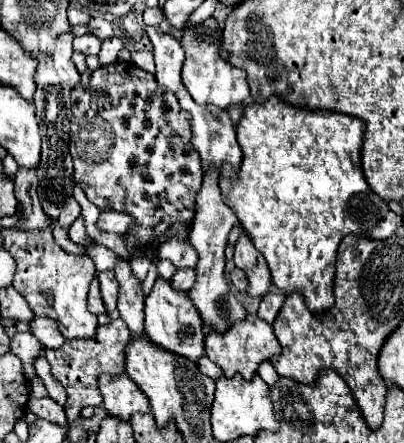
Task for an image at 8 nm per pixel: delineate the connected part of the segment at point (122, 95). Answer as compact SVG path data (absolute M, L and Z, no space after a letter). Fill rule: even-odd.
M116 61L112 65L98 67L96 71L86 69L82 73L80 83L72 91L72 127L70 129L72 129L70 155L74 161L74 177L80 181L86 197L100 211L126 211L126 213L130 213L136 219L136 227L132 227L130 233L134 233L142 243L146 243L144 247L158 247L158 243L164 243L174 235L188 237L188 227L192 227L192 219L194 219L194 197L200 191L200 183L202 183L202 165L200 165L200 155L196 153L196 149L192 145L192 129L188 127L188 115L184 115L184 111L180 111L180 105L176 103L176 97L172 95L172 91L162 89L156 83L156 77L152 73L136 67L134 63Z

